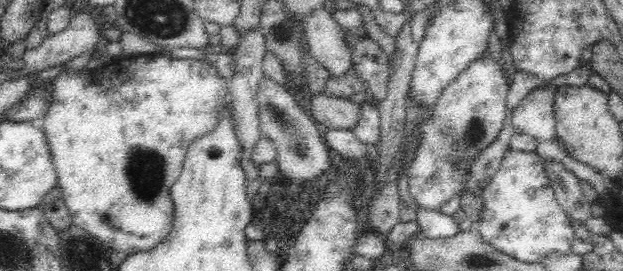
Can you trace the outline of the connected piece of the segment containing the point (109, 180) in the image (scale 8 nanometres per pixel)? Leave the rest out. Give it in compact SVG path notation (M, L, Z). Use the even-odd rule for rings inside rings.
M153 53L150 57L150 62L147 64L150 66L150 71L147 72L144 80L138 81L133 77L133 73L135 73L135 60L137 61L135 56L133 56L133 61L125 59L119 65L115 61L109 67L100 67L96 63L93 63L82 70L61 72L56 78L44 82L43 84L46 86L47 92L49 92L50 105L47 114L39 122L48 140L51 160L53 160L53 166L58 176L58 187L61 189L72 223L90 233L92 237L99 239L105 246L115 249L119 247L117 250L127 255L134 255L138 252L157 248L165 241L172 229L174 220L174 205L172 199L169 199L169 189L181 176L184 159L191 143L216 129L224 107L227 110L231 102L228 79L219 75L217 68L207 59L173 59L173 57L166 56L165 54Z

